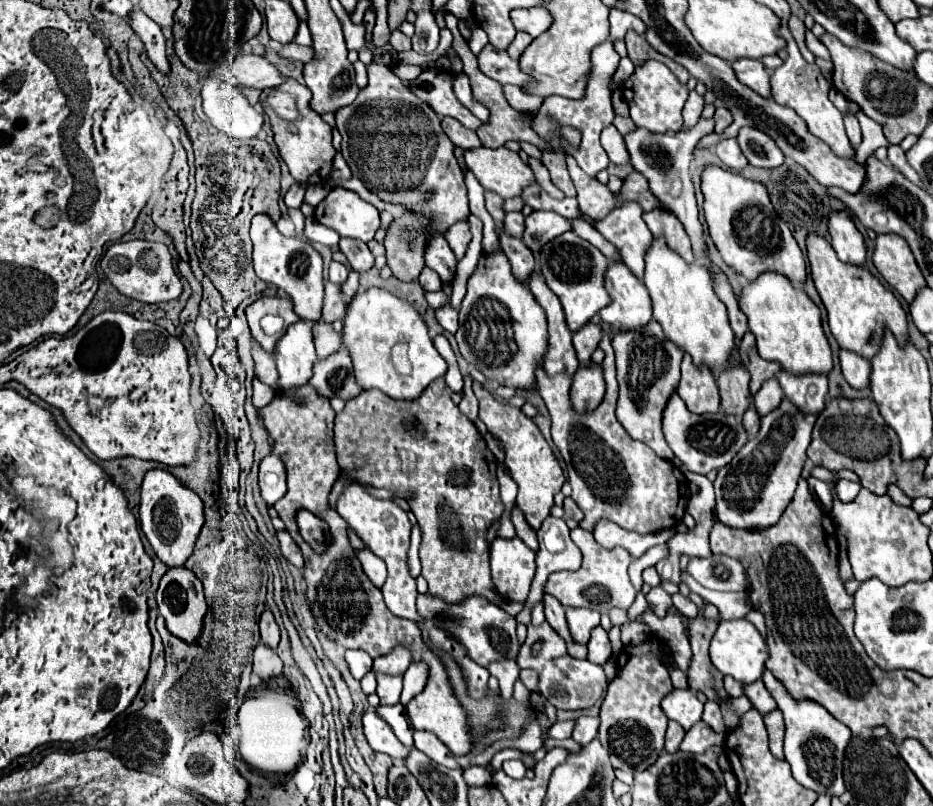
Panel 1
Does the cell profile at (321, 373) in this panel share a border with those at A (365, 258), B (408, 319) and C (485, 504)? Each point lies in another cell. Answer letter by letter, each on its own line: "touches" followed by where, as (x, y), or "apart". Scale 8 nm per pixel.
A: apart
B: touches (352, 364)
C: touches (355, 396)

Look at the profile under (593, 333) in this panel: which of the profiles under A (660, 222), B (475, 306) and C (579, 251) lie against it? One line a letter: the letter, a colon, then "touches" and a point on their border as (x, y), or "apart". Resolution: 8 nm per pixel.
A: apart
B: apart
C: touches (580, 328)

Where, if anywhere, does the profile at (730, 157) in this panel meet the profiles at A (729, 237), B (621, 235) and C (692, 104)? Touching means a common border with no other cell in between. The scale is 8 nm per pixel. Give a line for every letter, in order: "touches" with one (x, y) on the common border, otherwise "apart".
A: touches (728, 168)
B: apart
C: apart

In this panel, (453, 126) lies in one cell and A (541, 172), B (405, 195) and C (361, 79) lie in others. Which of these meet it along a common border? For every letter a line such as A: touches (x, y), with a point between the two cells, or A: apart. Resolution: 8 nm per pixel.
A: apart
B: touches (445, 132)
C: apart

